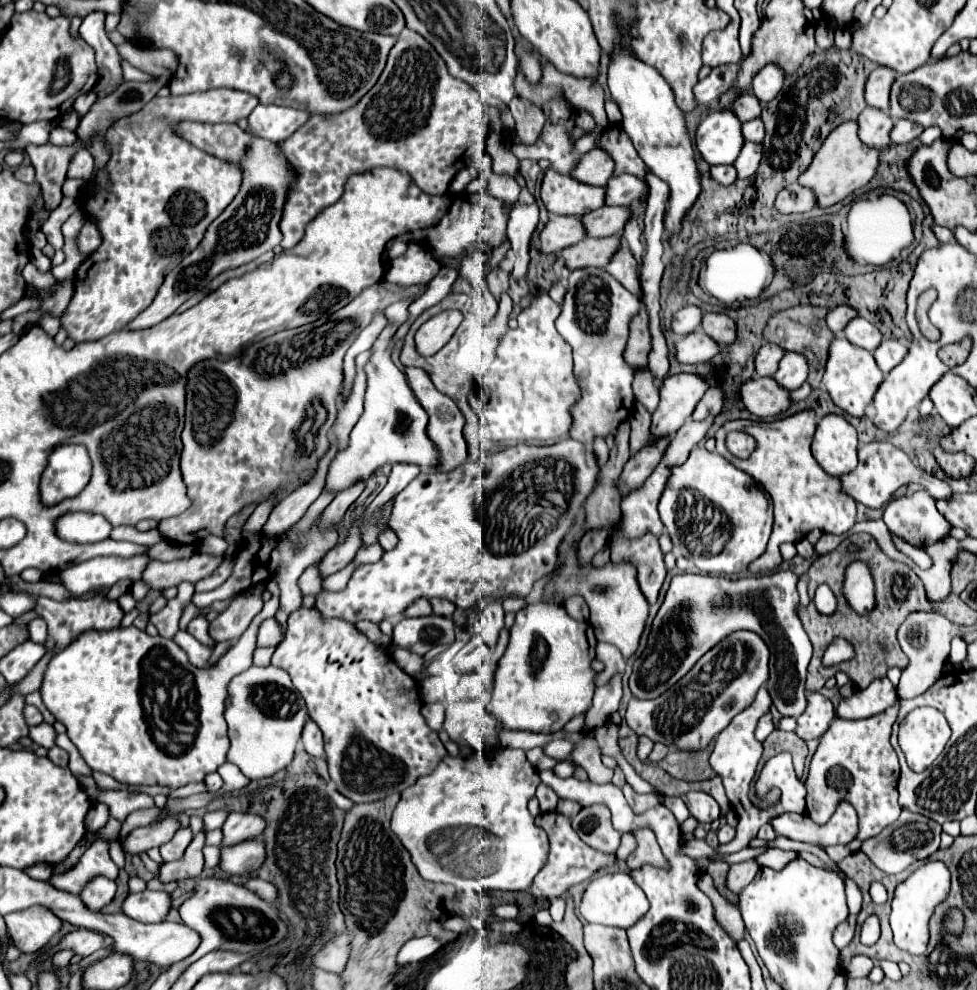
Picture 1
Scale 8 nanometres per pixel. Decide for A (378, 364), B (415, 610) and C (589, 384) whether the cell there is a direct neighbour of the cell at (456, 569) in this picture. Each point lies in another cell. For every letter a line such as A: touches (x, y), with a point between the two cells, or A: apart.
A: touches (427, 467)
B: touches (414, 602)
C: touches (580, 442)

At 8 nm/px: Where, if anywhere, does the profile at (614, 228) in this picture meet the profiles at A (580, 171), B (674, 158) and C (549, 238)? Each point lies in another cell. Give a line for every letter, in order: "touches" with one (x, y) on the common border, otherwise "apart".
A: apart
B: apart
C: touches (584, 226)

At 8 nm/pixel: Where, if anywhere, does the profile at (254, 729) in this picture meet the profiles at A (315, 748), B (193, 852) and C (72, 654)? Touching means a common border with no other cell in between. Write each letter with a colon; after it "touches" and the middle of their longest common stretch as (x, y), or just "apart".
A: touches (302, 733)
B: apart
C: touches (225, 708)

